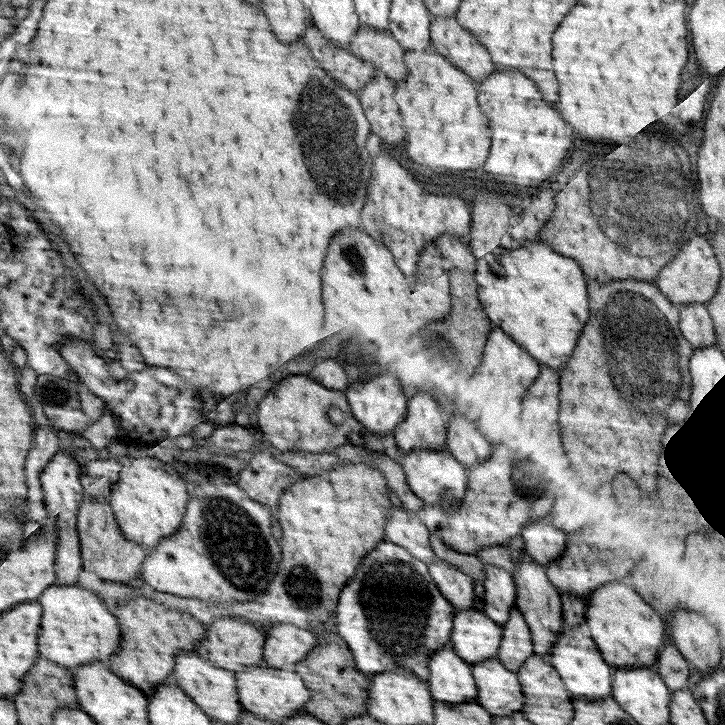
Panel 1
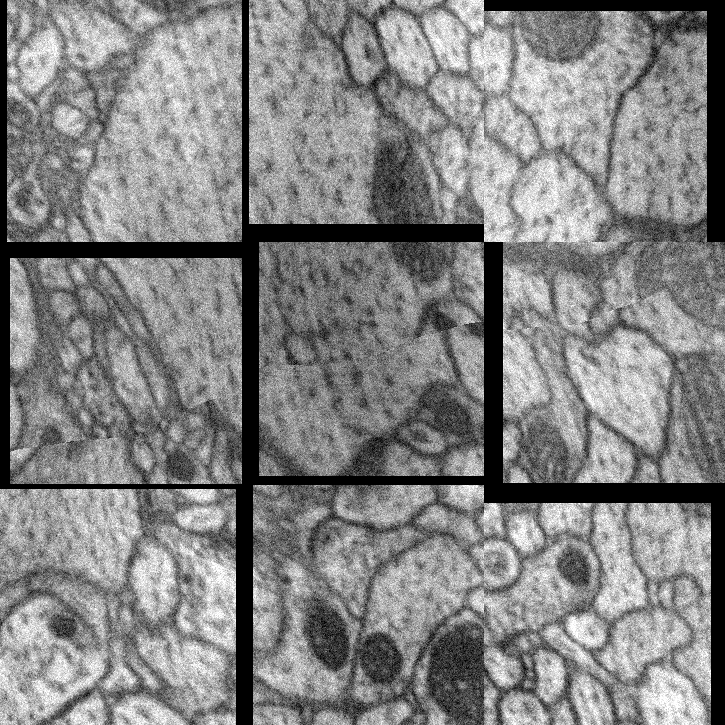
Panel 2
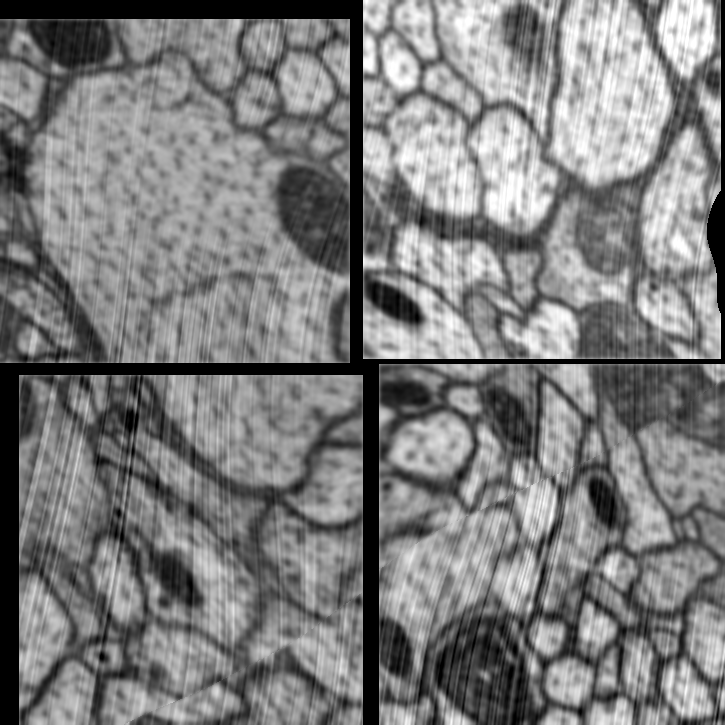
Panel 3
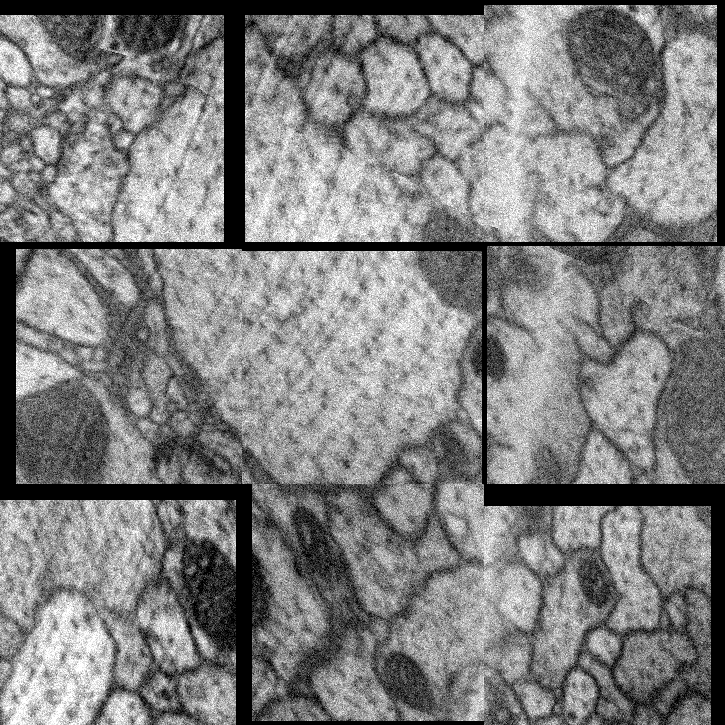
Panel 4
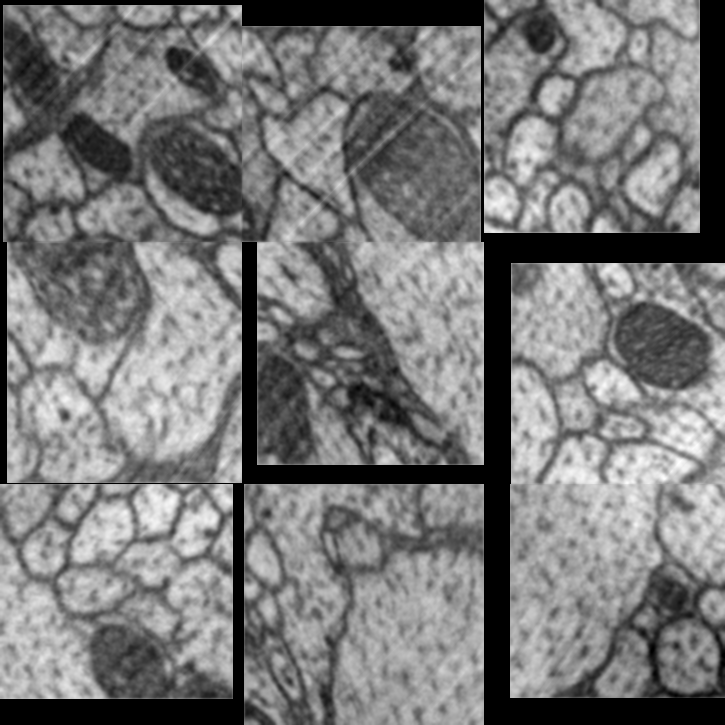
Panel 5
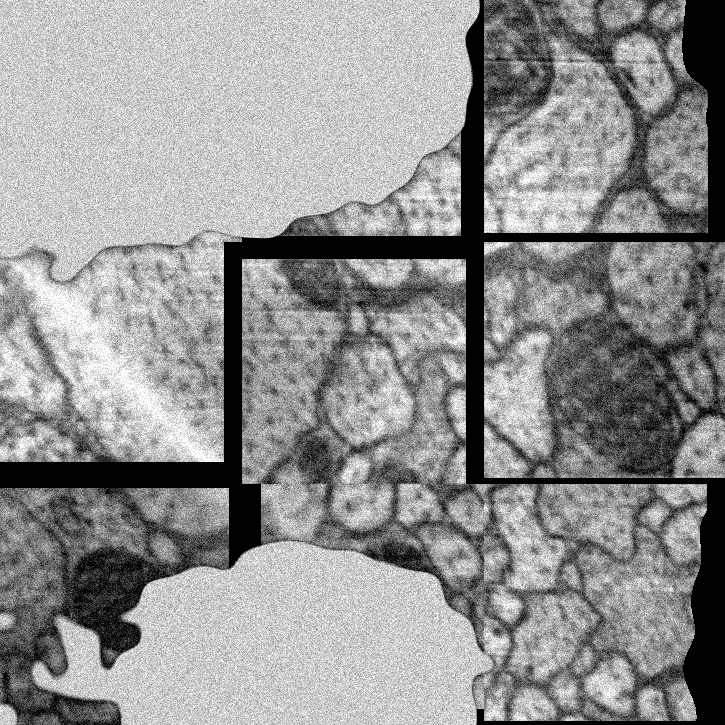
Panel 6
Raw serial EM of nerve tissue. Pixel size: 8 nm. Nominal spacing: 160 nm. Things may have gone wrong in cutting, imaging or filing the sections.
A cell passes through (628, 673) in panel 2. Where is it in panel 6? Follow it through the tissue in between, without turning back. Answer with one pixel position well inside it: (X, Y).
(555, 624)

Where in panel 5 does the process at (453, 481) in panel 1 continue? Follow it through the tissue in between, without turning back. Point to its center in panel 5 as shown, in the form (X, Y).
(226, 48)

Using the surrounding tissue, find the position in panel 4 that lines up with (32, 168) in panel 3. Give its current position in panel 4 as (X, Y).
(120, 171)

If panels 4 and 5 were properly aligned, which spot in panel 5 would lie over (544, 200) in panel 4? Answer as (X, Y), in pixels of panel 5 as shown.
(49, 431)

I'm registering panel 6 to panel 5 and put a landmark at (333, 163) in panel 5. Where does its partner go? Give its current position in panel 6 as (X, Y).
(523, 386)

